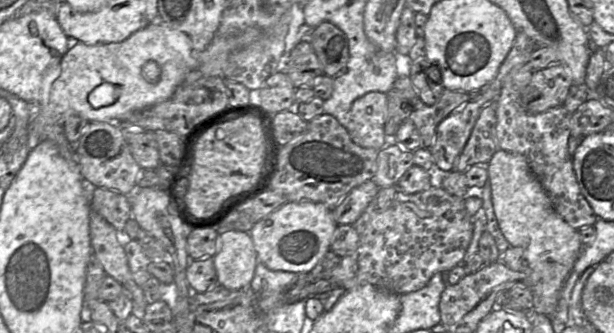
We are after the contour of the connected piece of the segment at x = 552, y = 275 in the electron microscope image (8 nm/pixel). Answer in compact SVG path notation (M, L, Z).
M499 149L487 164L487 171L499 228L510 246L523 248L526 265L530 268L531 310L552 317L563 283L584 246L578 230L556 212L523 155Z

